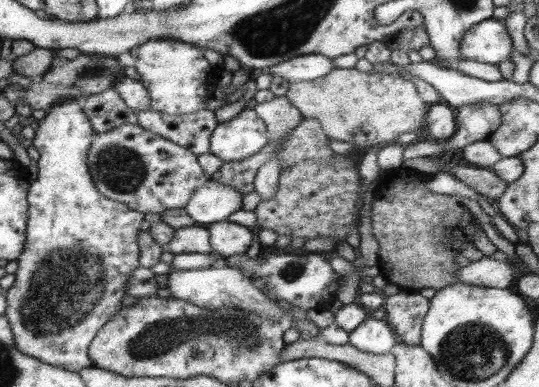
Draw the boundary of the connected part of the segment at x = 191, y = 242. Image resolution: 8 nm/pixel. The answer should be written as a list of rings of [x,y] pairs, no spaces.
[[[200,225],[181,227],[173,231],[173,239],[169,241],[169,244],[165,244],[161,248],[173,255],[176,253],[210,253],[209,233],[205,227]]]

